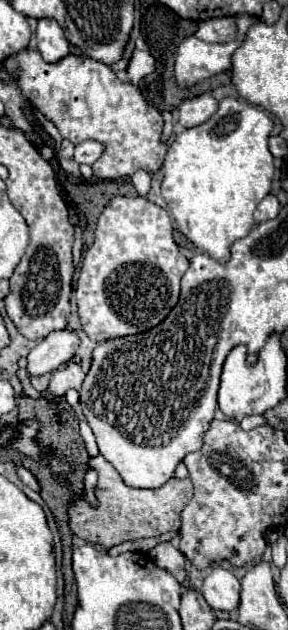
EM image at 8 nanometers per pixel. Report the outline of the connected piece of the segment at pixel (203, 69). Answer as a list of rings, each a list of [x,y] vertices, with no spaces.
[[[236,16],[236,20],[238,20],[238,40],[230,44],[208,44],[198,40],[196,36],[190,36],[182,44],[178,44],[174,64],[174,78],[178,86],[190,88],[196,82],[202,82],[230,68],[232,52],[244,40],[242,36],[246,34],[246,30],[256,22],[256,18],[250,16]]]

